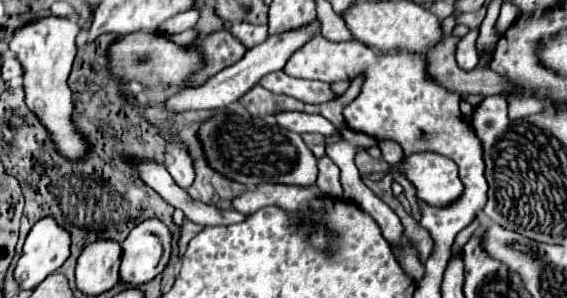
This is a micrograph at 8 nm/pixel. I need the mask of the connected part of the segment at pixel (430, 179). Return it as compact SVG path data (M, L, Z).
M414 152L396 170L416 188L416 198L428 206L450 206L464 192L454 160L436 152Z

